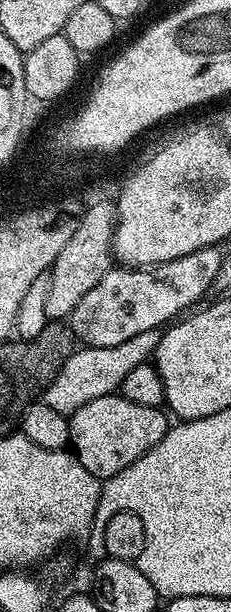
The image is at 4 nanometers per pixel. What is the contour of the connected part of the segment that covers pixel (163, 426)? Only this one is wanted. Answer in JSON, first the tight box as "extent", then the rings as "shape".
{"extent":[70,393,170,481],"shape":[[[119,393],[98,397],[70,416],[70,450],[94,477],[103,481],[114,477],[114,473],[122,473],[126,465],[134,465],[142,453],[154,449],[168,432],[170,419],[167,418],[161,408],[138,405]]]}

